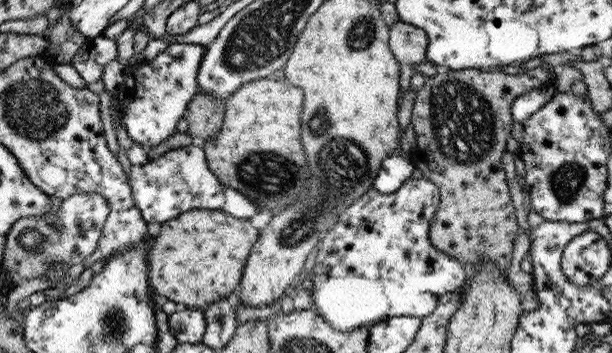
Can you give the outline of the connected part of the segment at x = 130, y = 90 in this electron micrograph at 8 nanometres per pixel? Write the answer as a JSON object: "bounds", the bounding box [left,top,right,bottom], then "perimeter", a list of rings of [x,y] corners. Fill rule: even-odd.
{"bounds":[120,44,206,147],"perimeter":[[[169,44],[153,60],[139,63],[139,68],[126,78],[120,91],[121,113],[133,142],[155,147],[177,132],[177,122],[185,116],[189,100],[199,91],[197,72],[205,50],[206,46],[201,44]]]}

